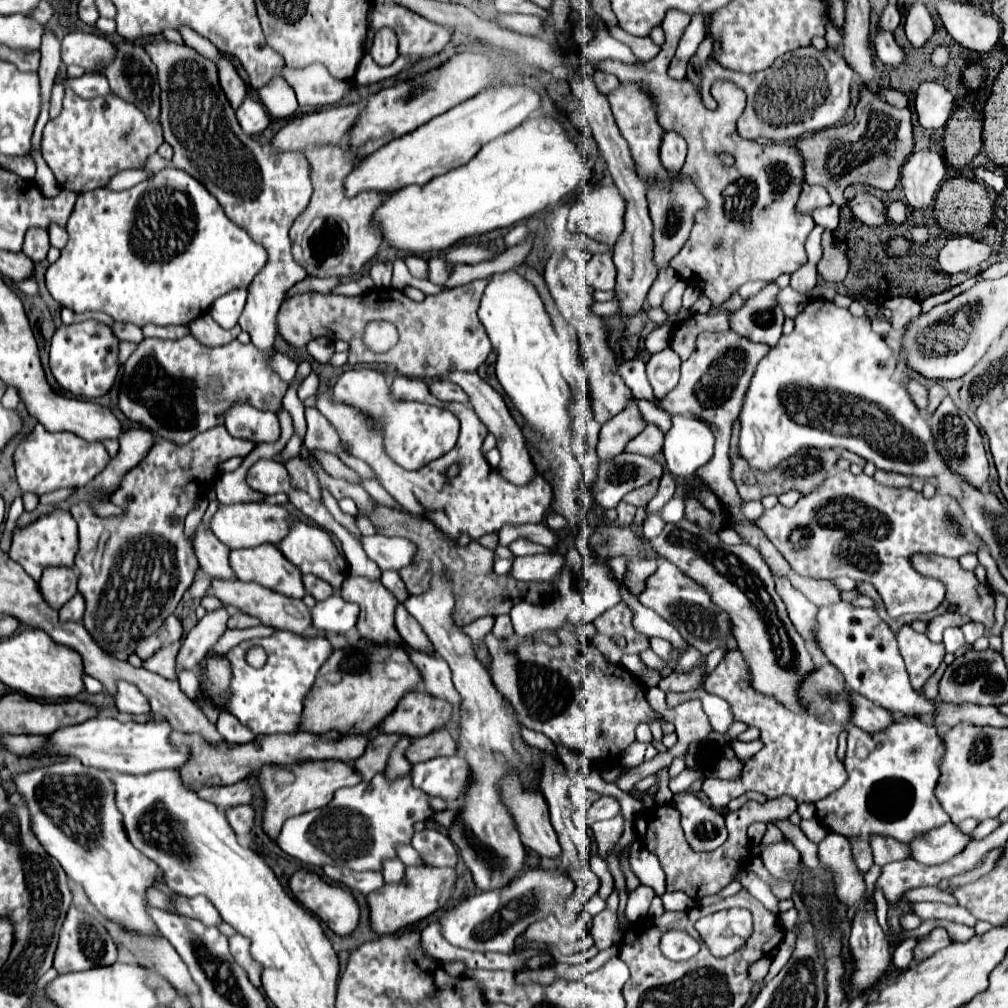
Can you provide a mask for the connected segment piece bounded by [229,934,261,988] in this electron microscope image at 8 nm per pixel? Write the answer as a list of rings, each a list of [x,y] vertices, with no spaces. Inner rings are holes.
[[[235,934],[229,938],[229,950],[235,962],[247,972],[249,982],[253,982],[259,988],[261,986],[261,966],[249,956],[249,940],[241,934]]]

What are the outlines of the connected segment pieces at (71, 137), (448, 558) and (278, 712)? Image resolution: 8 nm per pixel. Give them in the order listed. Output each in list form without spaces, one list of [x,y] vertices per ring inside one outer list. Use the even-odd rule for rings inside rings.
[[[69,90],[63,100],[61,116],[47,122],[41,142],[43,160],[55,174],[57,182],[75,194],[105,188],[121,170],[143,168],[147,158],[155,154],[161,144],[163,134],[159,122],[147,120],[131,102],[125,102],[113,92],[85,100]]]
[[[375,502],[375,510],[369,514],[369,520],[373,522],[377,534],[401,536],[415,544],[417,550],[413,556],[413,564],[399,570],[399,574],[411,594],[425,592],[425,588],[429,588],[429,576],[433,576],[433,572],[437,572],[437,568],[443,568],[443,566],[453,568],[453,576],[457,576],[457,600],[455,600],[453,618],[461,626],[467,626],[481,616],[489,616],[489,614],[499,616],[501,606],[517,604],[517,590],[525,590],[523,600],[533,602],[533,604],[539,604],[541,596],[549,596],[549,590],[553,590],[551,584],[525,584],[525,582],[517,582],[511,576],[497,576],[493,572],[493,562],[491,562],[491,554],[487,554],[487,548],[483,548],[477,542],[459,546],[457,538],[447,536],[443,530],[439,530],[435,526],[435,522],[431,522],[423,514],[409,514],[403,510],[389,508],[381,502]]]
[[[277,630],[269,638],[253,638],[237,644],[227,652],[231,664],[231,682],[229,682],[229,702],[227,710],[239,718],[253,734],[275,734],[275,732],[299,732],[303,718],[303,702],[309,696],[319,668],[325,664],[333,652],[331,642],[325,636],[305,638],[293,632]],[[251,646],[263,646],[267,652],[267,664],[263,668],[251,668],[245,662],[245,652]]]

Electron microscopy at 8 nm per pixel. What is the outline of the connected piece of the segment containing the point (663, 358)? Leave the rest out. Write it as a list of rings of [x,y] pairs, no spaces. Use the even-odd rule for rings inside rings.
[[[665,348],[649,358],[647,378],[657,398],[667,396],[677,386],[679,366],[681,366],[681,358],[671,348]]]

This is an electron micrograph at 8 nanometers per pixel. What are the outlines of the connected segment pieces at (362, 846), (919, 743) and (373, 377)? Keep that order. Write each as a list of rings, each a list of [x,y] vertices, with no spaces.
[[[385,774],[351,788],[341,788],[335,798],[317,810],[289,818],[277,836],[279,848],[305,864],[343,864],[353,870],[381,870],[381,860],[395,856],[397,844],[407,844],[413,836],[413,824],[427,820],[431,808],[427,794],[413,788],[409,776],[387,782]]]
[[[905,718],[893,724],[889,732],[881,732],[881,736],[865,736],[857,726],[849,726],[847,732],[847,756],[843,764],[849,778],[835,796],[827,796],[815,804],[815,816],[823,828],[851,842],[853,862],[859,874],[867,874],[873,866],[873,834],[891,836],[897,842],[909,844],[917,836],[949,822],[949,816],[941,810],[933,794],[939,778],[937,760],[941,758],[941,738],[931,724],[919,718]]]
[[[371,368],[347,370],[337,380],[331,394],[337,402],[353,404],[355,408],[369,412],[369,416],[381,418],[385,428],[385,450],[399,466],[407,470],[417,470],[433,462],[437,454],[447,454],[457,442],[460,422],[457,416],[453,416],[453,412],[439,406],[419,404],[419,402],[401,402],[401,404],[393,402],[389,398],[389,384],[385,376],[377,370]]]

